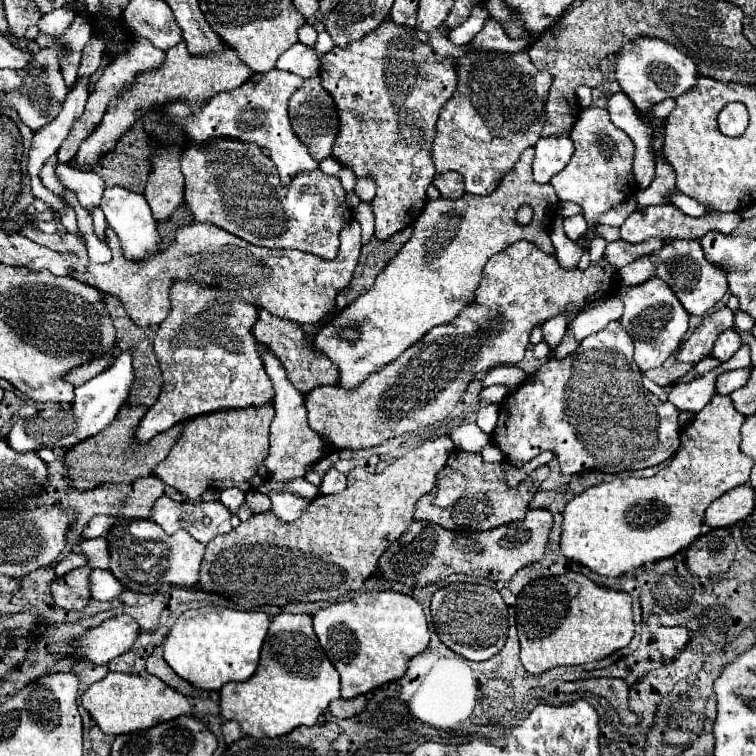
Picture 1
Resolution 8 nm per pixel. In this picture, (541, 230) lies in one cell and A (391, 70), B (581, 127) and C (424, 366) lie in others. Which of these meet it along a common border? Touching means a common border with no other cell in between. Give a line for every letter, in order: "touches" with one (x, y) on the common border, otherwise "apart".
A: touches (420, 212)
B: touches (554, 191)
C: touches (459, 311)

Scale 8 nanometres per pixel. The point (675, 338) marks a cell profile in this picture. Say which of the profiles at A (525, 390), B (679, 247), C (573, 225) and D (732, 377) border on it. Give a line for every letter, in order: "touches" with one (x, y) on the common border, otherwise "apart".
A: touches (632, 342)
B: touches (667, 286)
C: apart
D: apart

